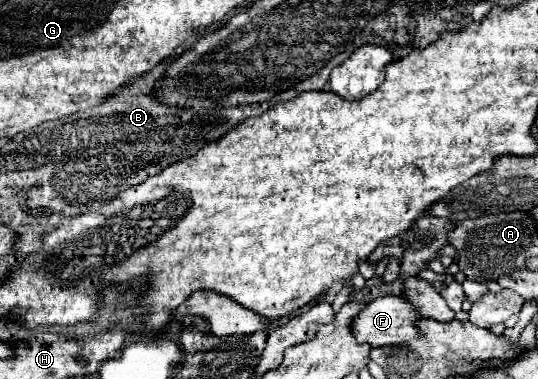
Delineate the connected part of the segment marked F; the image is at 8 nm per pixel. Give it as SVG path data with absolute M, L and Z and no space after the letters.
M381 296L365 304L365 308L353 318L351 332L359 344L371 344L377 346L389 346L389 344L405 344L419 336L415 328L415 320L419 320L419 314L413 304L409 304L401 296Z

